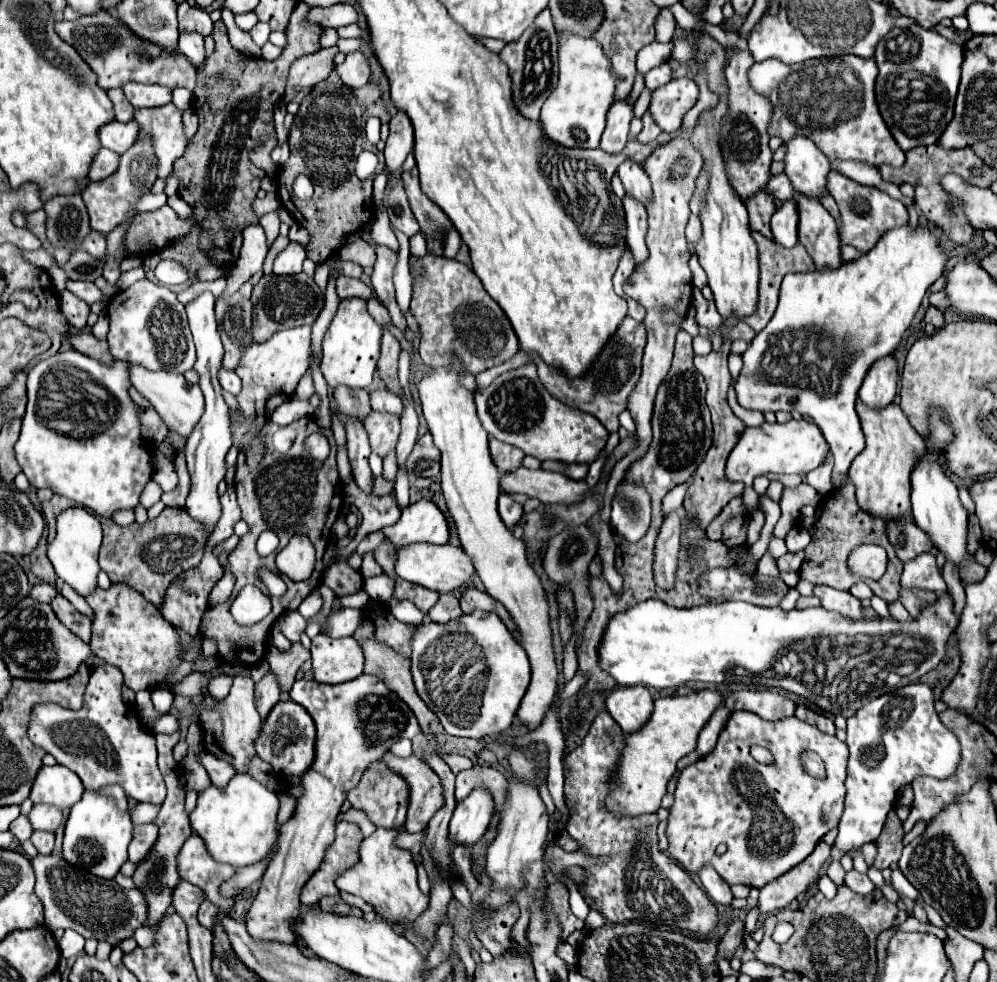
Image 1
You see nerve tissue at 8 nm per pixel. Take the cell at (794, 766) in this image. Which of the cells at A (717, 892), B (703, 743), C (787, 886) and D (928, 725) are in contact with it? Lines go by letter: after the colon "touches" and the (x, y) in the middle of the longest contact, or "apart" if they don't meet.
A: touches (717, 872)
B: touches (717, 738)
C: touches (792, 867)
D: touches (844, 782)

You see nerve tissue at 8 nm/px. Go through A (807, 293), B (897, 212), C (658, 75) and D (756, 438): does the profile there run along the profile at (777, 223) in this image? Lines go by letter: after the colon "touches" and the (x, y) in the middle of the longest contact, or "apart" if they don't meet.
A: apart
B: apart
C: apart
D: apart

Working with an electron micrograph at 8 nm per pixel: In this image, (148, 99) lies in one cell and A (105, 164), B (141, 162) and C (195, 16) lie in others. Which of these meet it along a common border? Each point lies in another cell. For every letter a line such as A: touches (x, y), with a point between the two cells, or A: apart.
A: apart
B: apart
C: apart

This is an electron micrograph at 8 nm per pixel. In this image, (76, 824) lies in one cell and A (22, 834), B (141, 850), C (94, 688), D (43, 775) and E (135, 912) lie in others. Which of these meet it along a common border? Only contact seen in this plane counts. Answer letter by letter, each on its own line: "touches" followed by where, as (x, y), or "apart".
A: apart
B: touches (129, 843)
C: touches (110, 784)
D: touches (79, 799)
E: touches (85, 868)

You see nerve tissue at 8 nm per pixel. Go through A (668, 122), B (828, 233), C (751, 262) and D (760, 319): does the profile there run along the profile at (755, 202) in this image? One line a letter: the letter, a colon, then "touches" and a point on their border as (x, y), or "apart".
A: apart
B: apart
C: touches (747, 214)
D: touches (762, 235)

